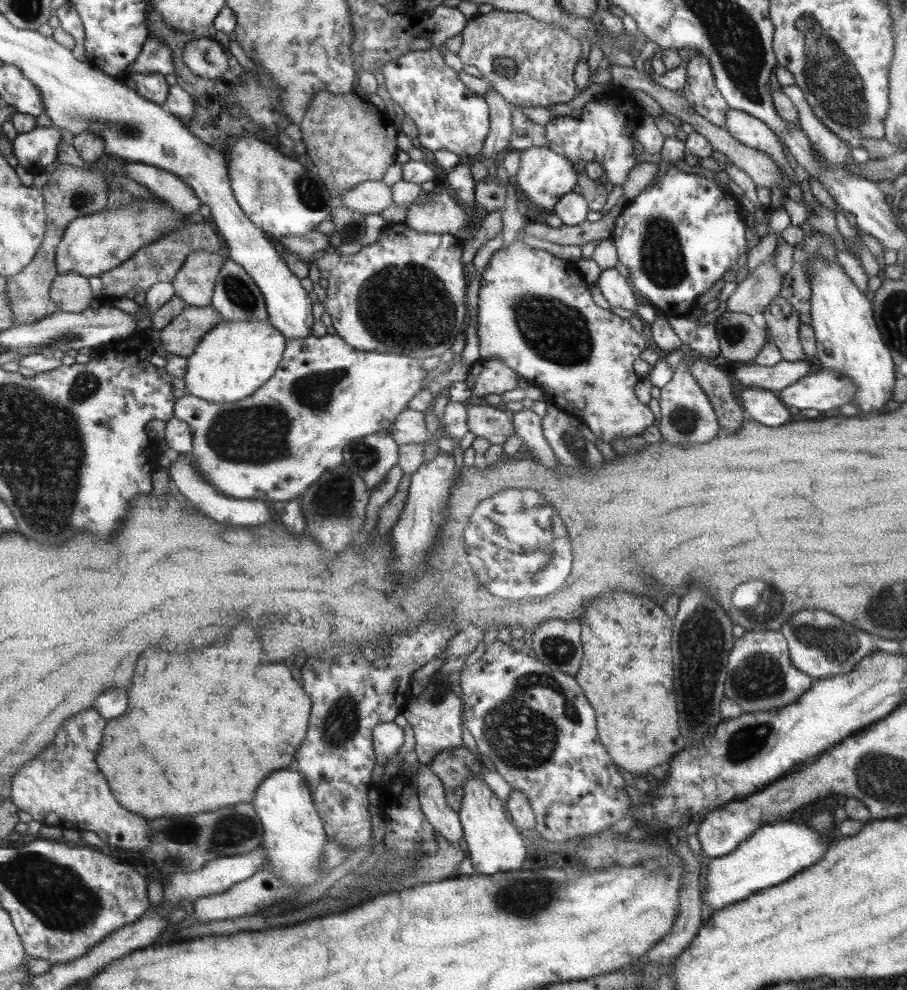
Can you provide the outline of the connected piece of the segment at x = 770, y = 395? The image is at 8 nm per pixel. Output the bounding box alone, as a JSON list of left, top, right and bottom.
[740,387,790,426]

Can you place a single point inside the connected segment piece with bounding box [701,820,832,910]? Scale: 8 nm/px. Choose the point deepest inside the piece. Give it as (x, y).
(775, 853)

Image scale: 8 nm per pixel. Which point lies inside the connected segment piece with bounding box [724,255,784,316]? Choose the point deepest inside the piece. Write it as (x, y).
(753, 295)

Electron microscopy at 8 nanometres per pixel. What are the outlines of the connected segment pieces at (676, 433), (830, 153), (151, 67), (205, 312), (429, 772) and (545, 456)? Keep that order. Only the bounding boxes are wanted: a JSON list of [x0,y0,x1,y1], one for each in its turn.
[[658,369,720,444],[781,85,851,165],[128,40,174,76],[160,304,223,358],[417,764,463,844],[511,409,558,468]]

